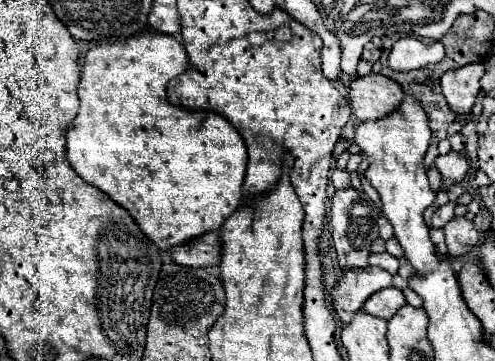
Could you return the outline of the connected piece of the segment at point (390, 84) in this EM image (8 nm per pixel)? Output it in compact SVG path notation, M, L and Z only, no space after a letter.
M369 73L351 81L349 103L353 103L353 115L359 123L387 117L401 105L403 97L403 87L385 75Z

